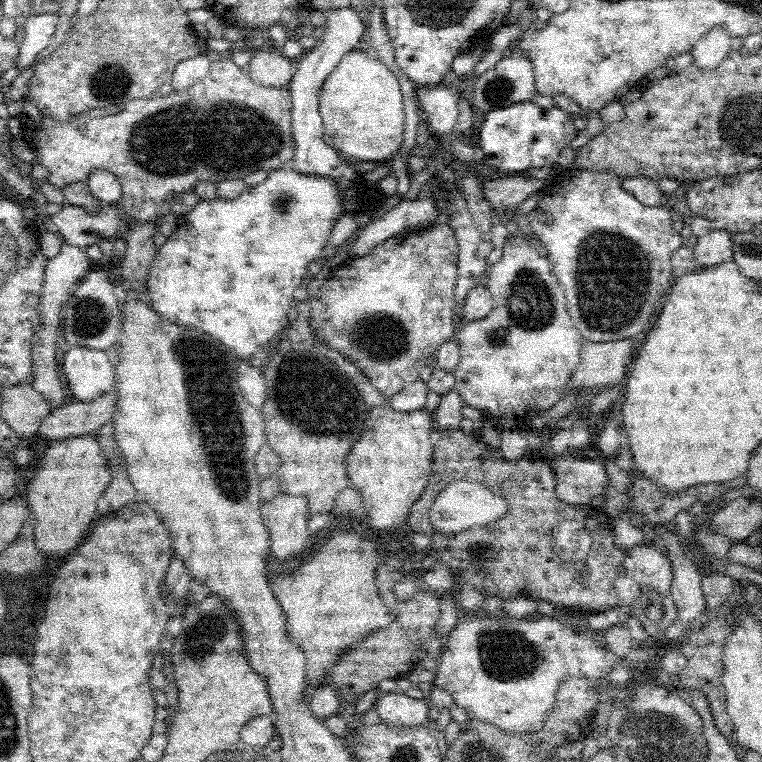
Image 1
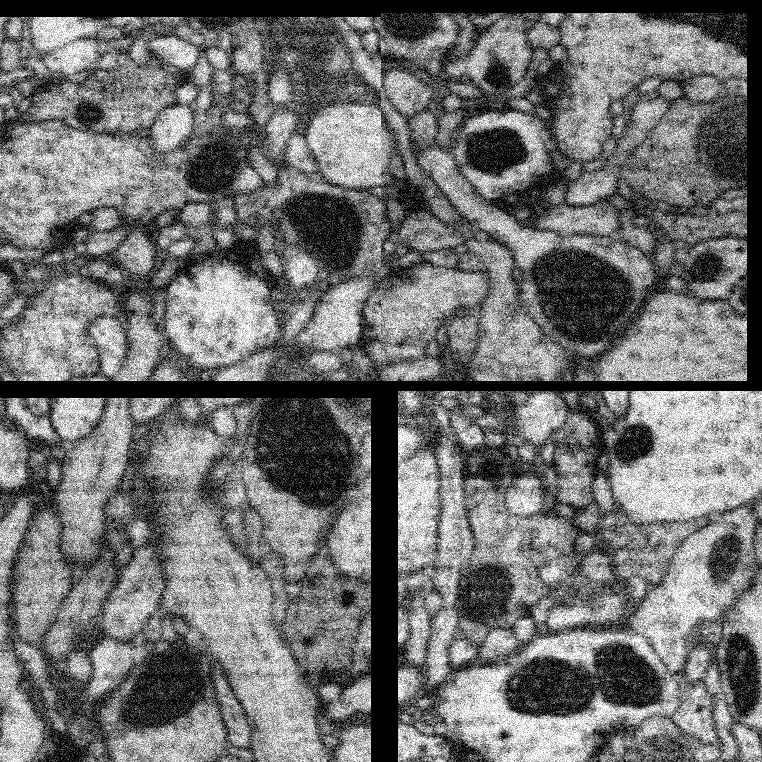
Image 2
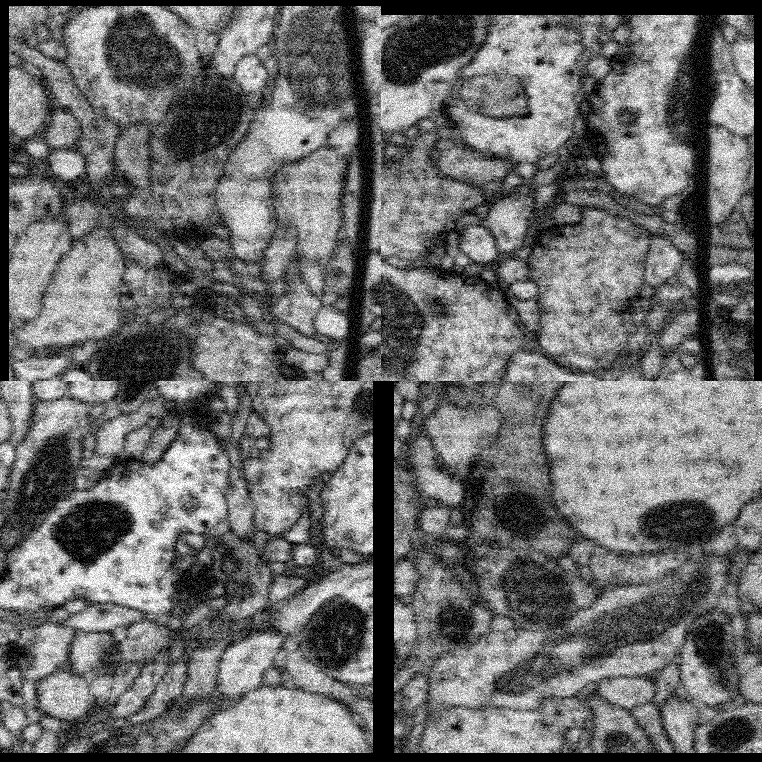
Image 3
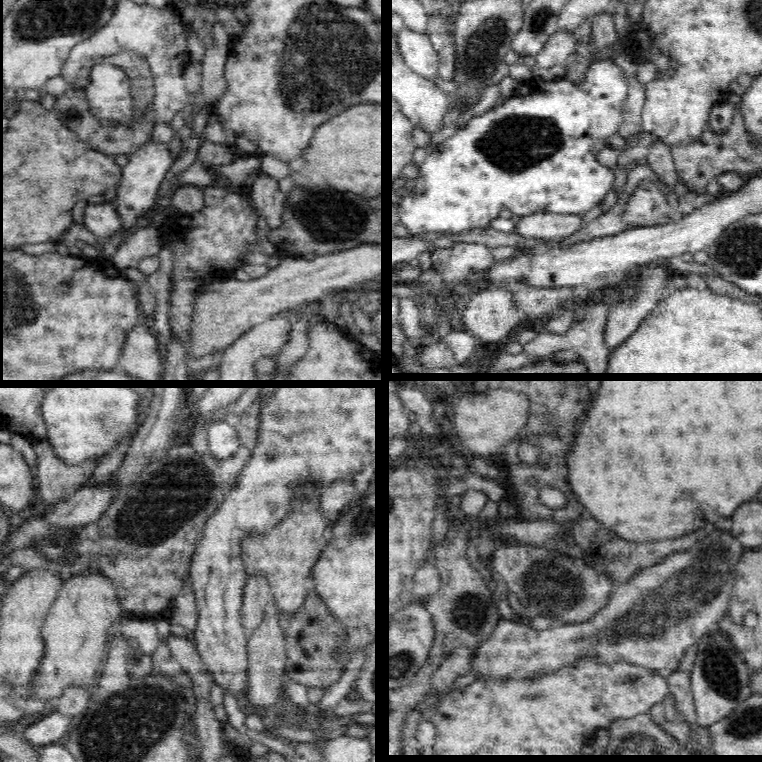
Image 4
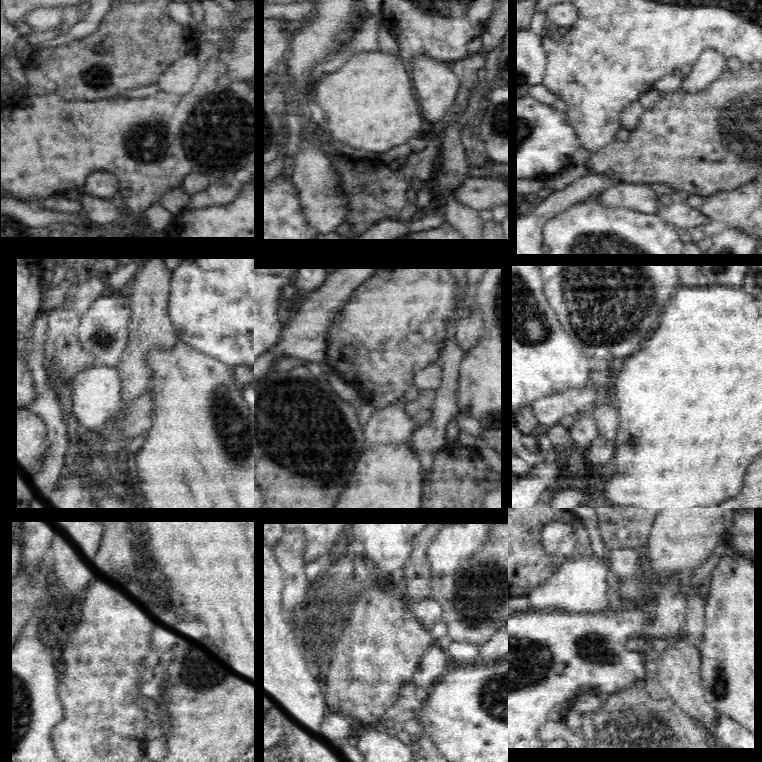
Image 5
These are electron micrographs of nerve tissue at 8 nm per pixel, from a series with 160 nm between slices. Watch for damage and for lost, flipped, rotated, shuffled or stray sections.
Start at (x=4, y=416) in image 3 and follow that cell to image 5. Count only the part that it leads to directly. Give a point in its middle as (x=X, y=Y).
(x=436, y=85)

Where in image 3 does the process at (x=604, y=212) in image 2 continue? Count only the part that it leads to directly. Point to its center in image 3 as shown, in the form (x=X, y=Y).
(x=99, y=618)

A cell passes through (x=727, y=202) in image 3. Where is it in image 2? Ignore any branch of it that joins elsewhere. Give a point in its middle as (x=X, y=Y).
(x=357, y=143)

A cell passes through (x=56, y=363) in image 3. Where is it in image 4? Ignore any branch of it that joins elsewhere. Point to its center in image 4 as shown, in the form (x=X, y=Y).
(x=48, y=731)

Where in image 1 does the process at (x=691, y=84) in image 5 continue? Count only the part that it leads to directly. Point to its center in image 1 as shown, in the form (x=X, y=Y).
(x=710, y=51)

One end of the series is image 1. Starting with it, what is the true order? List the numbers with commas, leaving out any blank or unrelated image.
1, 5, 2, 4, 3

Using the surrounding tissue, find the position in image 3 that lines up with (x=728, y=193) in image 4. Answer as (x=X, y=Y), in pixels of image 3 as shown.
(x=320, y=574)

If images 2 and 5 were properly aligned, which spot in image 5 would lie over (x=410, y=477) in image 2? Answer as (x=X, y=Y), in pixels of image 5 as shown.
(x=383, y=486)

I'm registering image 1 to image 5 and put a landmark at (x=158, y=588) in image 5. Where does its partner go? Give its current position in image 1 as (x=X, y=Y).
(x=156, y=564)

